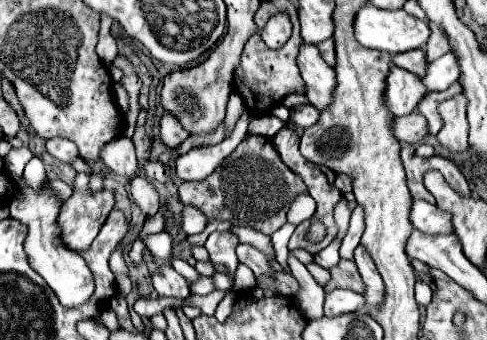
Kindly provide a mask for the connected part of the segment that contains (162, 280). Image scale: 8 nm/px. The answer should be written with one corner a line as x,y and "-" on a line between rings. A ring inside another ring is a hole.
171,262
161,264
153,272
153,286
159,296
173,296
173,298
187,298
189,296
189,282
173,270

